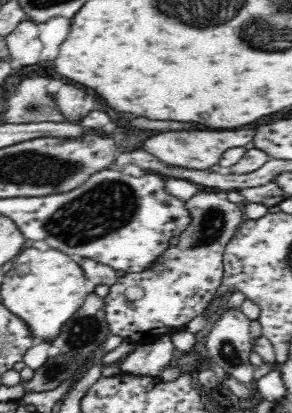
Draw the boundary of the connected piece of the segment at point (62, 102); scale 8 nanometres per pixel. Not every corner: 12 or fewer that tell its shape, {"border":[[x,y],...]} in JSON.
{"border":[[64,84],[54,96],[67,118],[82,118],[94,108],[92,90]]}

